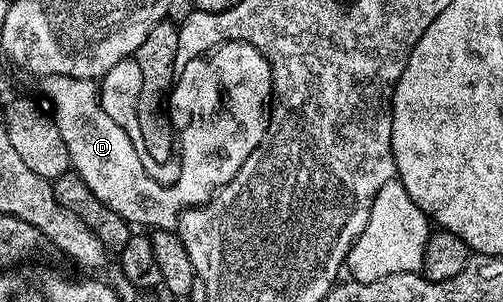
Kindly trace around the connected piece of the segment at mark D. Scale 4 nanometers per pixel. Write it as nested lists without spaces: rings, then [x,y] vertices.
[[[222,42],[221,45],[214,46],[212,50],[208,50],[205,54],[200,54],[199,57],[192,58],[190,62],[184,63],[184,65],[176,71],[175,90],[177,86],[177,94],[181,98],[193,98],[193,122],[197,126],[209,126],[209,131],[201,130],[194,138],[189,134],[183,135],[182,138],[180,135],[179,158],[181,154],[181,171],[177,174],[177,182],[171,183],[170,186],[164,186],[163,183],[156,182],[156,180],[145,171],[146,163],[143,161],[138,147],[131,144],[127,132],[123,132],[123,128],[119,128],[119,124],[115,124],[115,120],[111,120],[111,116],[107,116],[107,112],[103,112],[98,87],[94,85],[90,79],[59,76],[58,74],[46,74],[40,79],[40,82],[41,90],[45,93],[46,100],[44,99],[44,101],[51,107],[53,122],[59,128],[59,136],[63,136],[63,144],[67,144],[69,165],[76,174],[81,177],[83,184],[87,184],[87,188],[91,188],[91,192],[95,192],[95,196],[99,196],[99,200],[103,200],[103,204],[107,204],[107,208],[111,208],[111,212],[119,212],[119,216],[123,216],[125,222],[137,228],[145,228],[141,226],[153,226],[152,229],[154,231],[172,231],[174,227],[176,227],[180,211],[188,210],[191,206],[204,206],[221,187],[226,186],[226,184],[235,177],[243,164],[243,160],[247,160],[247,156],[251,156],[251,152],[255,152],[255,148],[263,140],[265,127],[267,125],[267,99],[270,97],[273,90],[273,77],[269,71],[269,62],[266,61],[265,57],[249,42]]]

